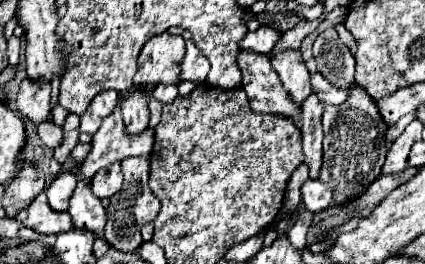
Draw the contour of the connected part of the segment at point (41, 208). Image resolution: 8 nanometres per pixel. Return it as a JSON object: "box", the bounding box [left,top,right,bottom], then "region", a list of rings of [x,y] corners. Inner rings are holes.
{"box":[16,191,72,235],"region":[[[44,191],[34,199],[34,203],[30,207],[20,211],[16,215],[16,219],[22,221],[26,227],[30,227],[38,233],[44,233],[44,235],[62,233],[62,231],[72,229],[72,219],[70,219],[68,211],[50,209]]]}

